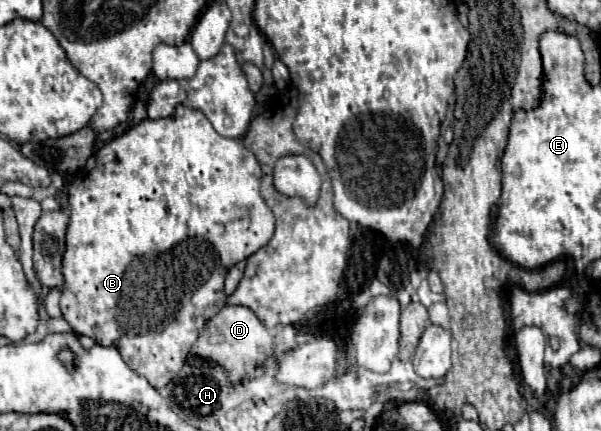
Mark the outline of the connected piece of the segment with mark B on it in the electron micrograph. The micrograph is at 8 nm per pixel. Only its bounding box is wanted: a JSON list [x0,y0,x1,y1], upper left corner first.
[62,105,274,389]

